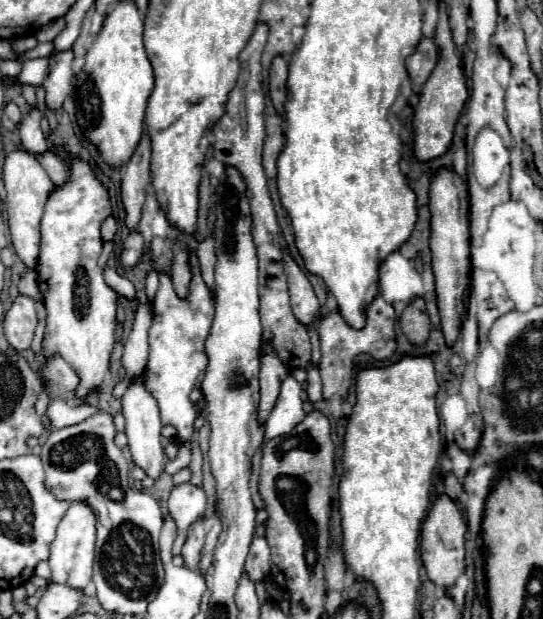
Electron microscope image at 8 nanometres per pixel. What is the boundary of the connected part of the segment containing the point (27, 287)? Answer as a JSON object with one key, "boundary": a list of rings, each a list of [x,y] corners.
{"boundary":[[[27,270],[19,276],[19,282],[17,282],[17,288],[21,294],[25,296],[31,296],[35,300],[41,300],[41,292],[37,288],[37,274],[33,270]]]}

